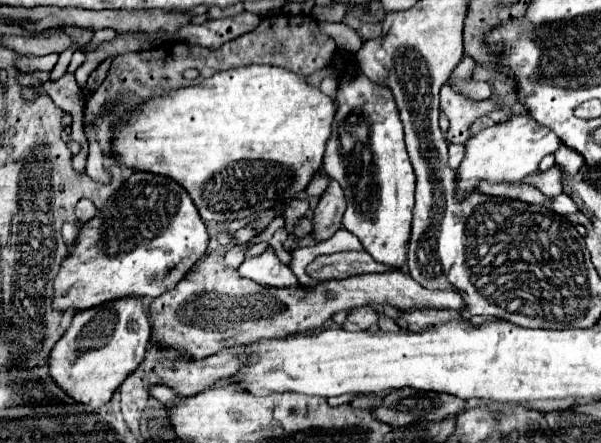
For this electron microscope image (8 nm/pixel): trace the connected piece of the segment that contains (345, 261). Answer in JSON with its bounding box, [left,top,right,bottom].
[309,251,389,281]

